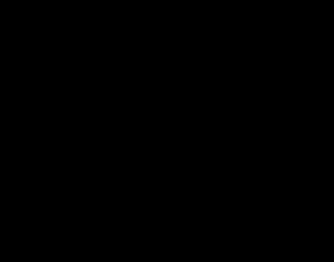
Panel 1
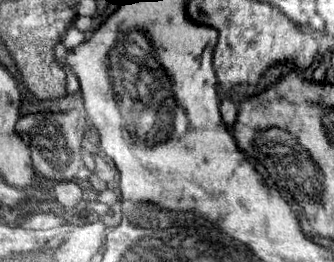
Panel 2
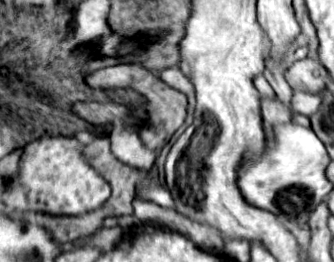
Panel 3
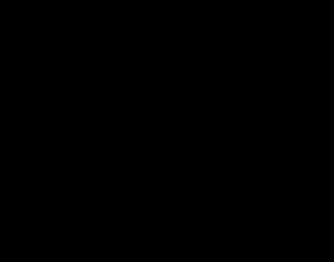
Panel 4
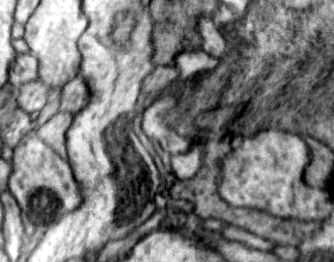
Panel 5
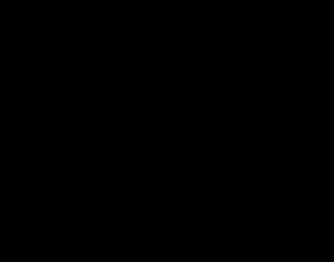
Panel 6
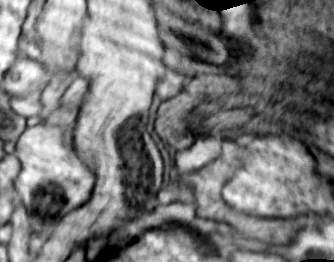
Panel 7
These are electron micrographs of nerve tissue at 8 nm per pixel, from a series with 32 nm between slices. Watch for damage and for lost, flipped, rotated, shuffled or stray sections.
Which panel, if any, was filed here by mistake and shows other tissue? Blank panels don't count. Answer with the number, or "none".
2

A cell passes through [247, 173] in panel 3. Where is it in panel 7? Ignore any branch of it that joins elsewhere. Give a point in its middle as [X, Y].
[53, 181]

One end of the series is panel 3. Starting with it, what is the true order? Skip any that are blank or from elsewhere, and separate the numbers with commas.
3, 7, 5

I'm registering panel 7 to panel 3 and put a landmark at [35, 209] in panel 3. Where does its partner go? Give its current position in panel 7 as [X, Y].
[307, 211]

